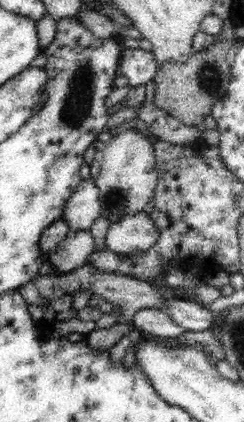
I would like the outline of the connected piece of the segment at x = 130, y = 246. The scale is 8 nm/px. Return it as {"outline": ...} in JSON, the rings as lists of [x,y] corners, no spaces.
{"outline":[[[141,212],[110,223],[105,243],[114,253],[140,254],[155,243],[157,235],[155,224]]]}

